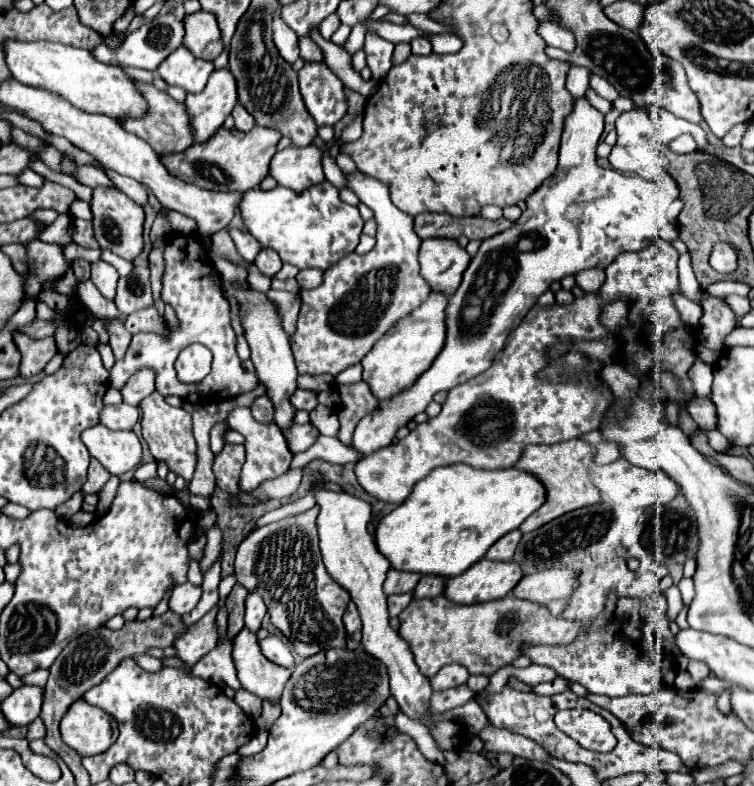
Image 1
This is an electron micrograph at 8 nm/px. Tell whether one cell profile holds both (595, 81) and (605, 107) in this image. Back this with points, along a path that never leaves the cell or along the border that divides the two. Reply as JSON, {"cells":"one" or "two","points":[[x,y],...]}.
{"cells":"two","points":[[596,91],[602,98],[608,100],[608,102],[613,103]]}

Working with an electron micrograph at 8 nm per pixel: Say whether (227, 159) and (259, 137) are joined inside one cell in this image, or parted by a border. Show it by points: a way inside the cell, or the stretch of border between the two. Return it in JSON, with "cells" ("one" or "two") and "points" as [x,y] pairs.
{"cells":"one","points":[[240,150]]}

